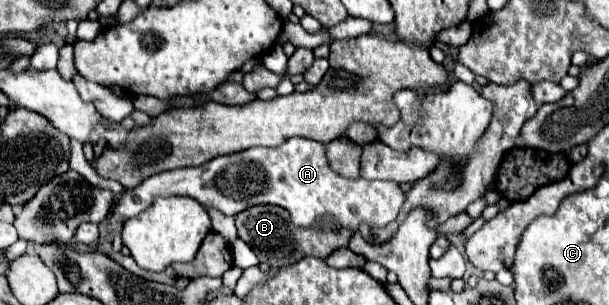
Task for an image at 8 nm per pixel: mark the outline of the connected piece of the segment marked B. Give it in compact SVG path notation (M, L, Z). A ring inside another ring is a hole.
M253 206L249 210L243 210L235 216L239 238L251 246L251 250L257 254L259 262L269 264L271 268L283 268L299 262L305 256L315 258L327 258L335 248L349 244L349 230L337 228L337 226L325 226L325 230L305 230L299 226L293 226L289 212L281 210L277 206Z

